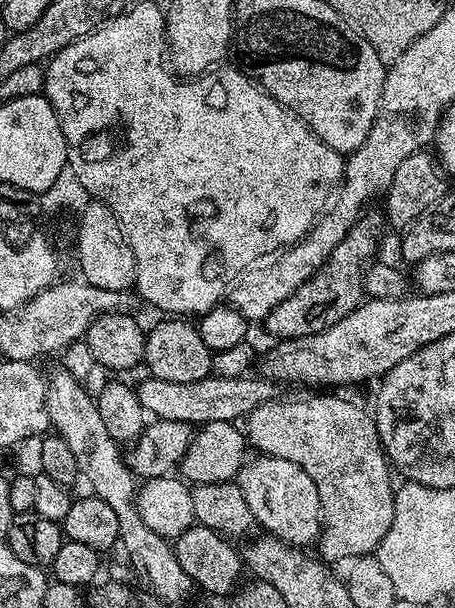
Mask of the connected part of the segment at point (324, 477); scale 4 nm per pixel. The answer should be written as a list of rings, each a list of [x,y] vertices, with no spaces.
[[[330,392],[321,394],[324,395],[320,398],[302,398],[299,402],[275,400],[260,404],[260,408],[256,408],[244,419],[244,433],[249,445],[253,449],[255,446],[259,455],[292,460],[292,464],[300,464],[304,472],[316,480],[323,525],[316,546],[322,549],[321,557],[327,563],[335,564],[341,558],[353,560],[362,554],[374,554],[377,551],[380,540],[384,540],[388,528],[392,528],[396,486],[390,483],[392,466],[382,451],[382,441],[373,417],[346,398],[333,398]]]

